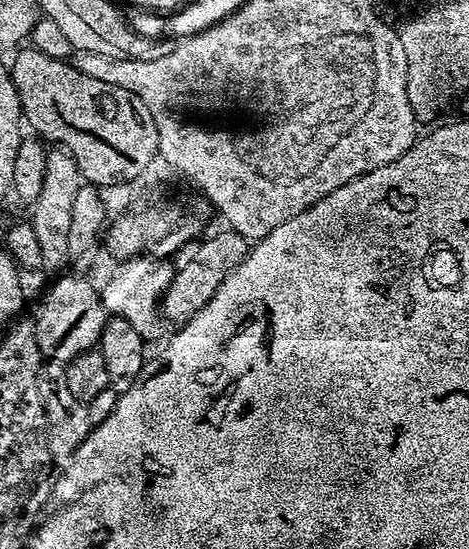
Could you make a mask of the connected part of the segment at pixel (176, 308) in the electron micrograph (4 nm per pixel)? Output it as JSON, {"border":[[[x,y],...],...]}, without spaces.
{"border":[[[222,230],[217,232],[212,239],[205,240],[188,257],[187,264],[183,268],[180,266],[171,278],[171,284],[167,286],[161,304],[163,318],[168,324],[182,325],[187,320],[192,319],[207,304],[209,297],[213,297],[213,293],[217,293],[221,281],[225,281],[225,277],[229,277],[231,270],[247,255],[249,250],[248,240],[236,231]]]}

